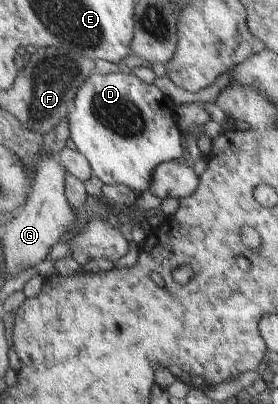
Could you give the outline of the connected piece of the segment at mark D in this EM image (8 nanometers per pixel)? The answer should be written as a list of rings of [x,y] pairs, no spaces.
[[[119,71],[108,74],[93,72],[77,93],[68,119],[70,138],[87,158],[92,166],[92,172],[102,183],[113,186],[125,184],[127,188],[138,193],[148,191],[152,185],[156,166],[169,161],[178,161],[179,156],[183,156],[180,130],[175,128],[175,122],[171,120],[169,106],[163,102],[163,98],[157,98],[157,94],[161,92],[155,85],[145,84],[133,73],[124,74]]]

